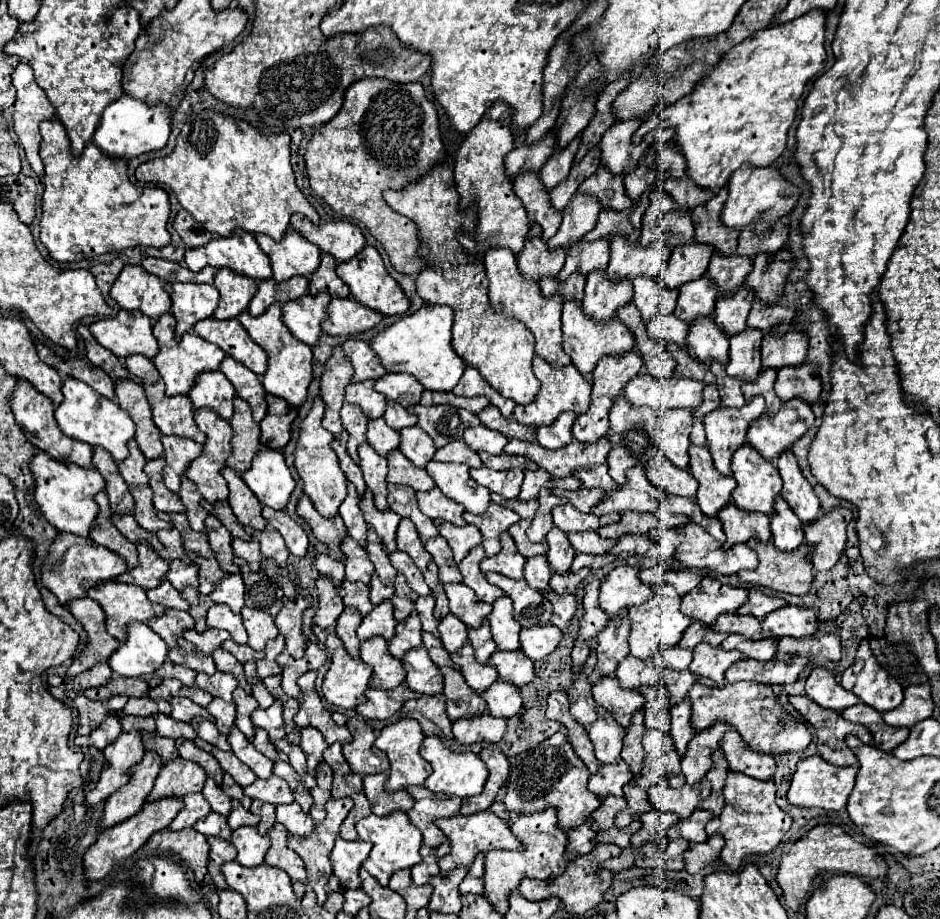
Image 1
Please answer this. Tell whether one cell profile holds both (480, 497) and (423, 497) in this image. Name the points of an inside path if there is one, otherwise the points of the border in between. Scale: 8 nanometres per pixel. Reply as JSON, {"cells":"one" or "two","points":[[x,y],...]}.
{"cells":"two","points":[[436,487],[442,491],[446,498],[461,504],[465,511]]}

